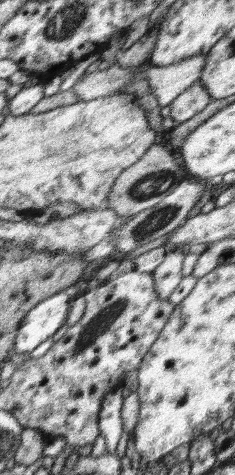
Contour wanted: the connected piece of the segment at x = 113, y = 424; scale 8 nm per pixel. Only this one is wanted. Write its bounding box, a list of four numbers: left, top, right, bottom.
[99,387,124,453]

